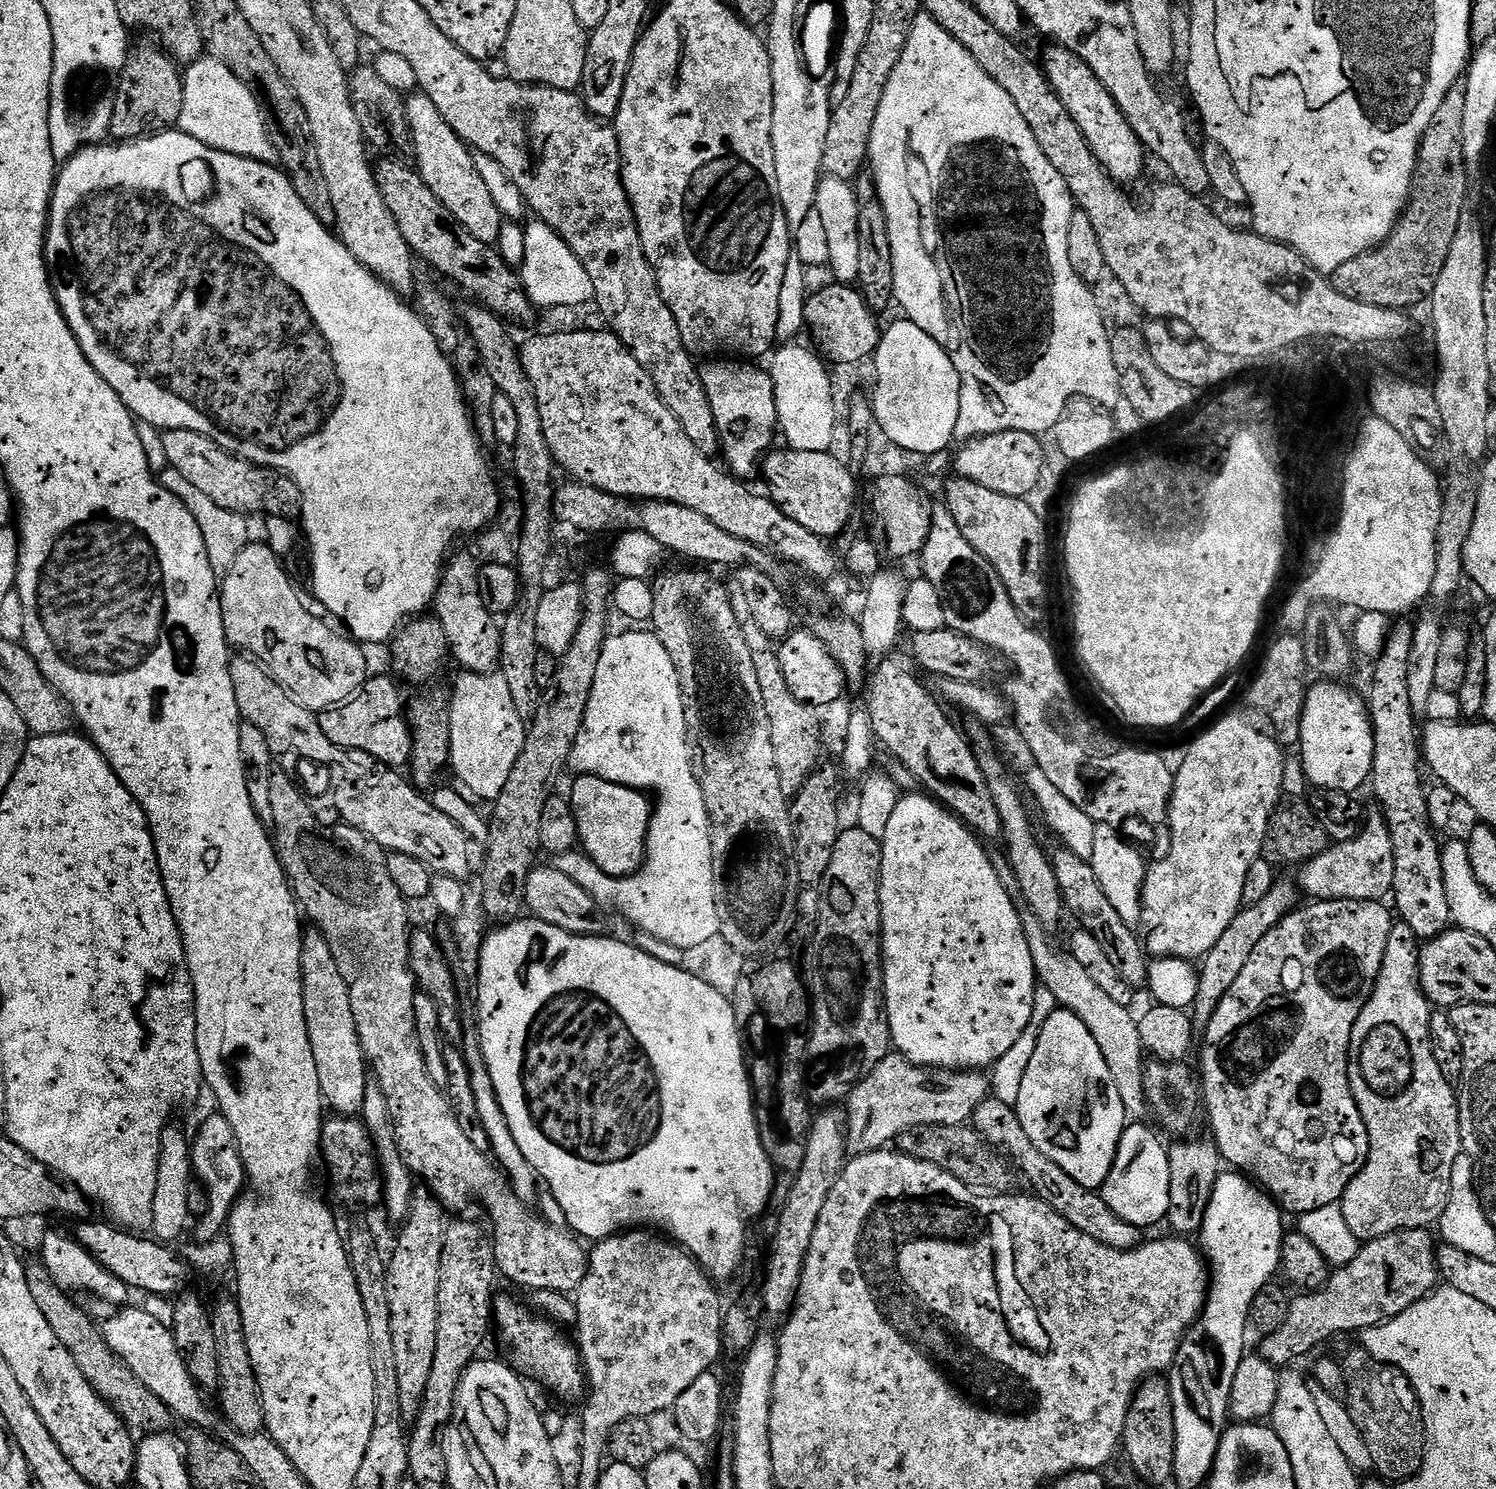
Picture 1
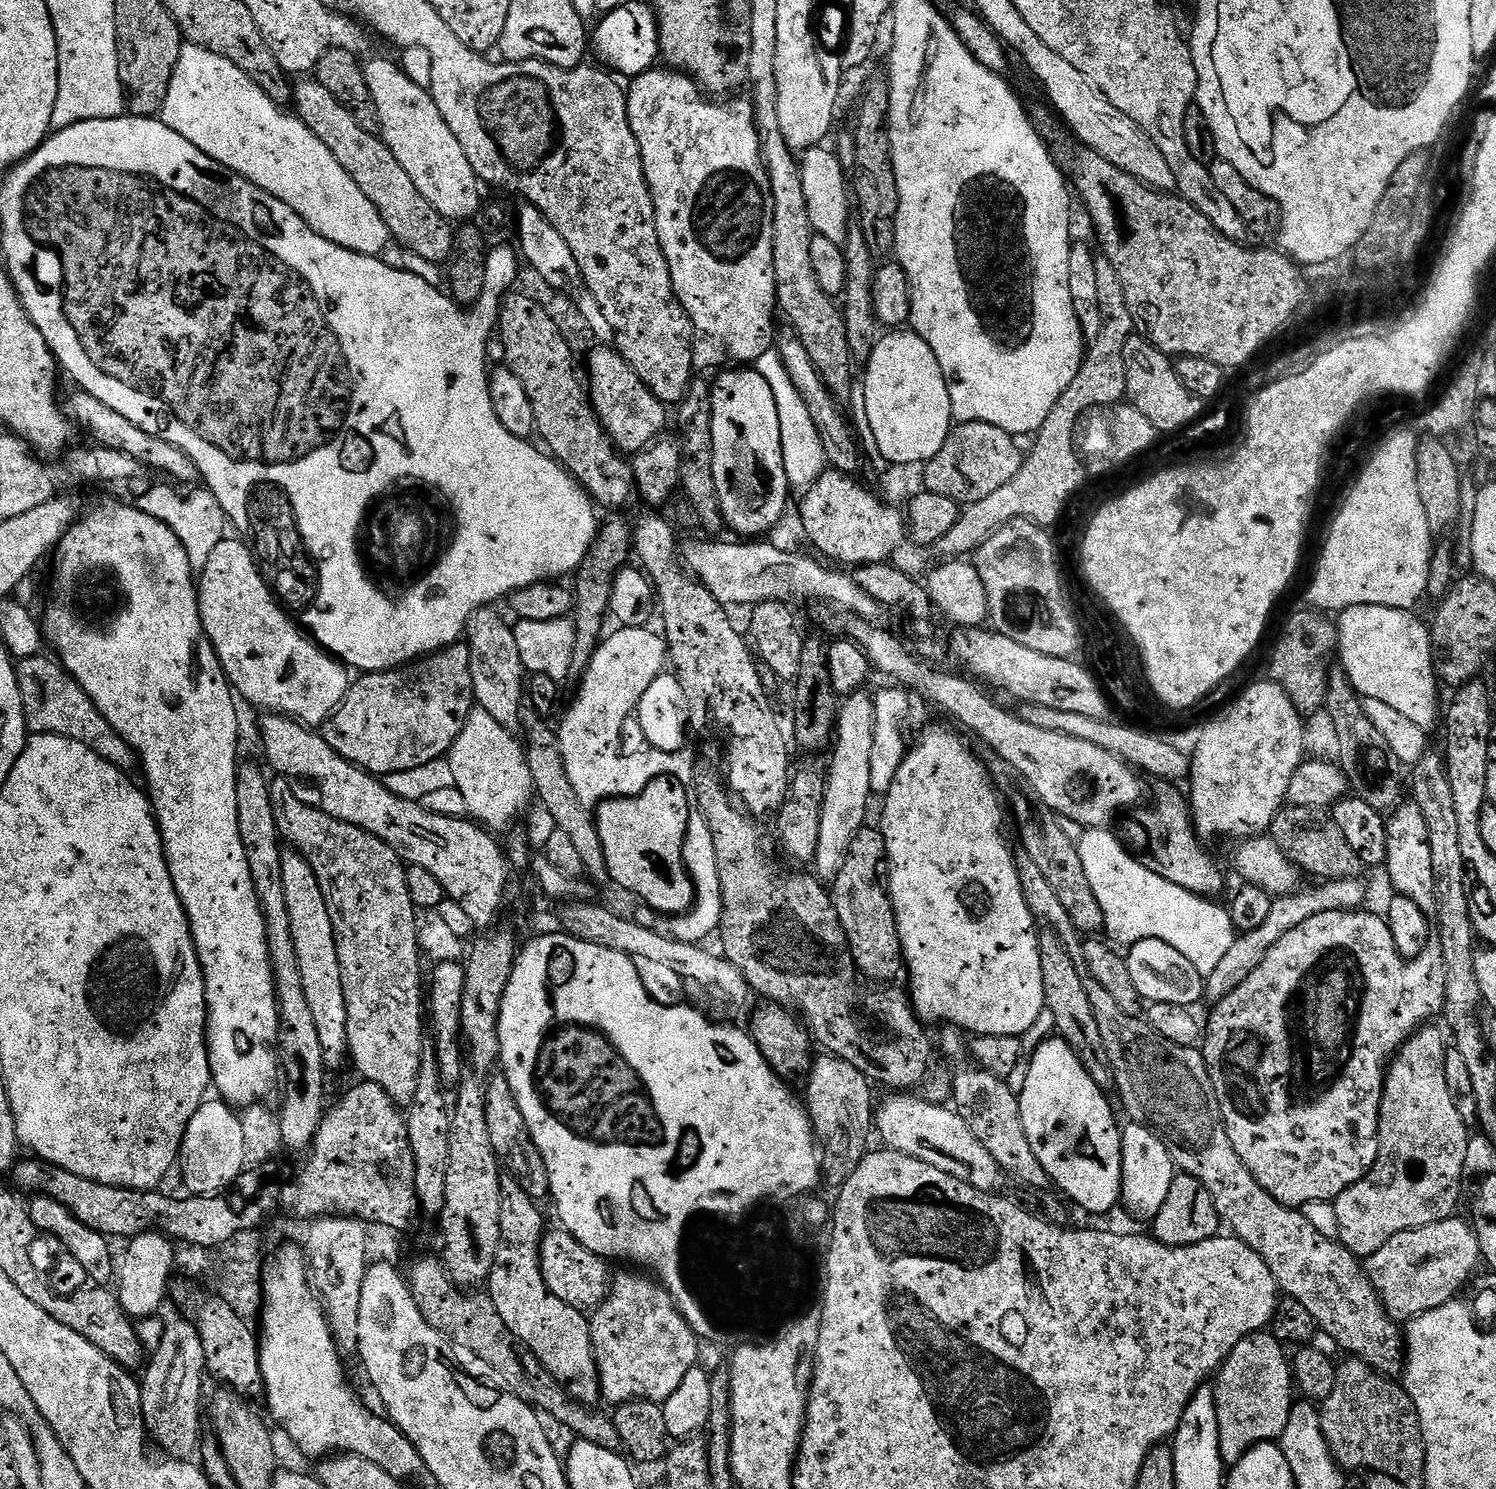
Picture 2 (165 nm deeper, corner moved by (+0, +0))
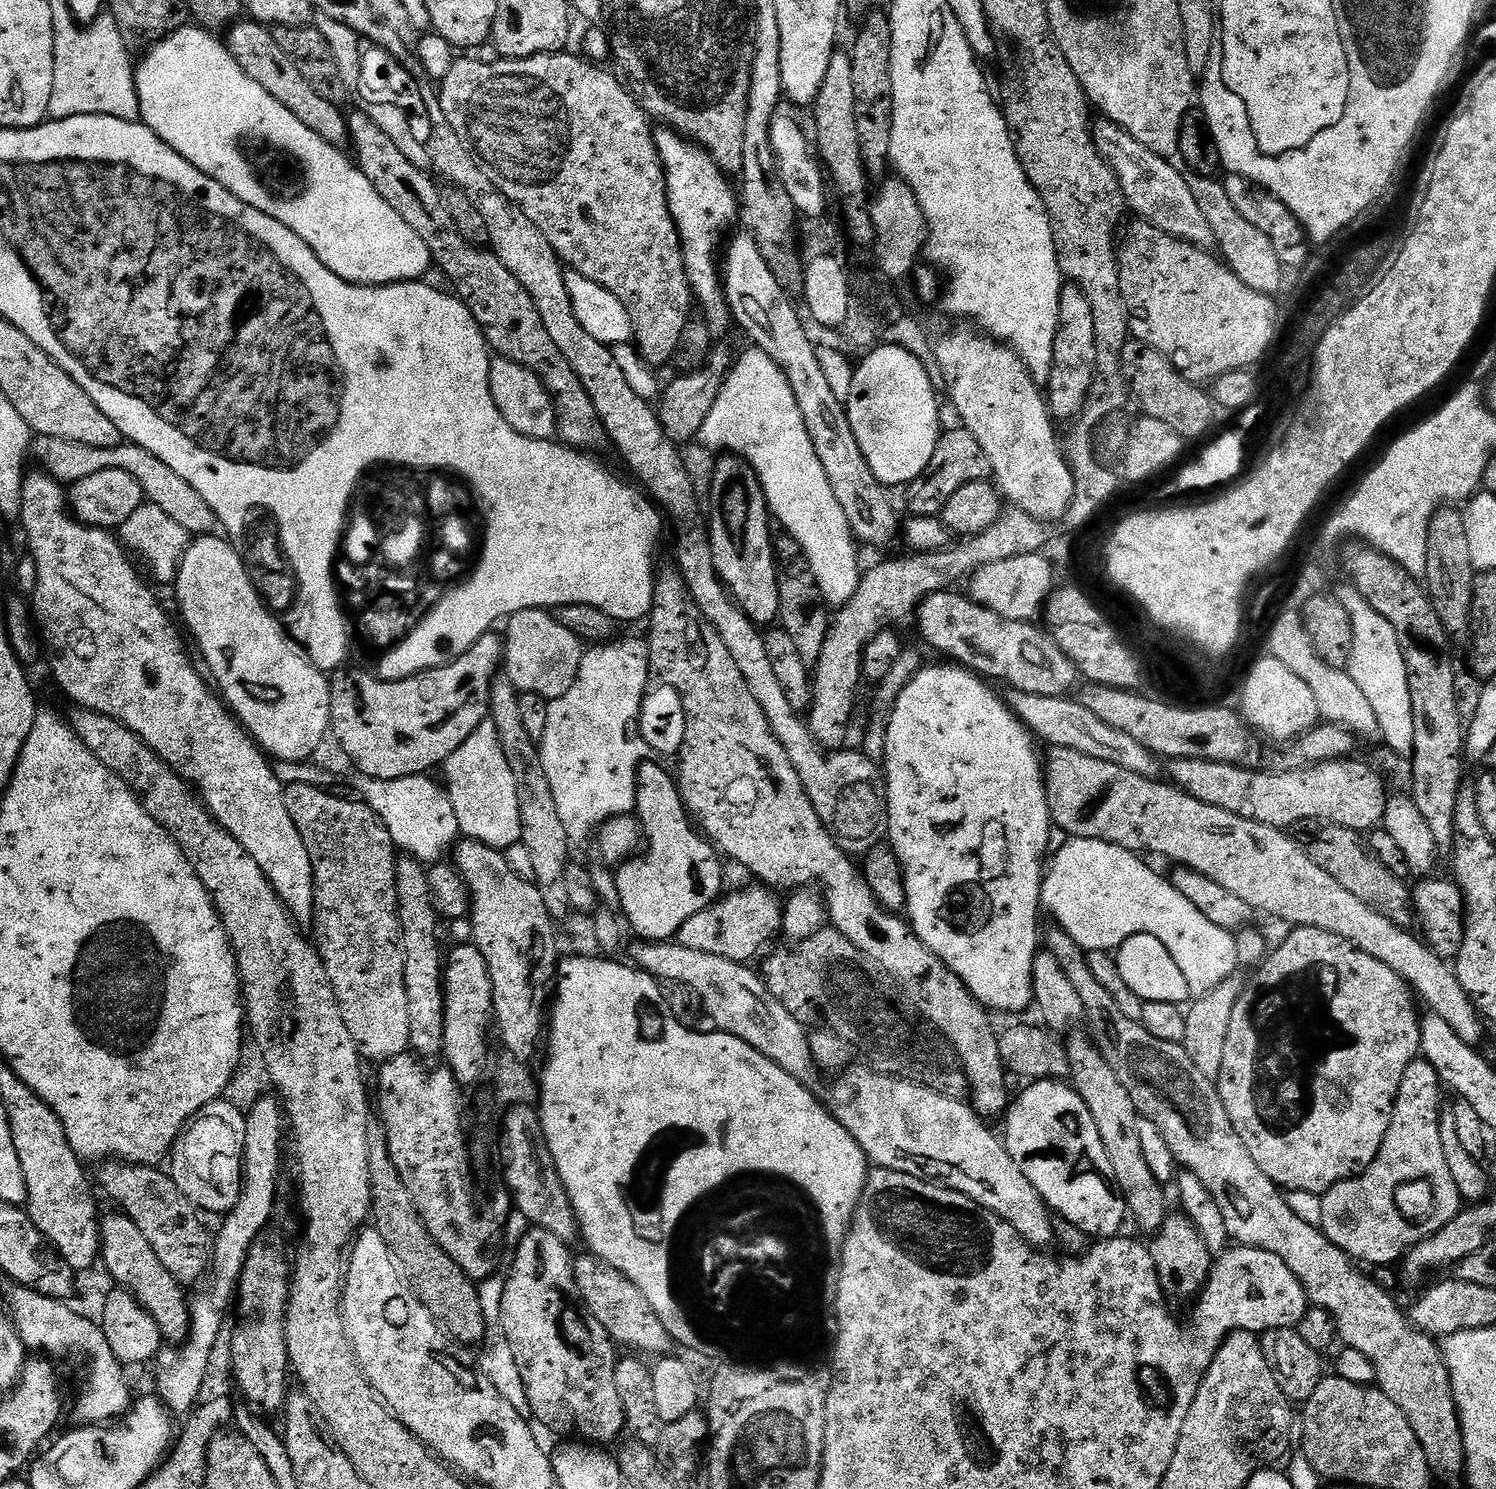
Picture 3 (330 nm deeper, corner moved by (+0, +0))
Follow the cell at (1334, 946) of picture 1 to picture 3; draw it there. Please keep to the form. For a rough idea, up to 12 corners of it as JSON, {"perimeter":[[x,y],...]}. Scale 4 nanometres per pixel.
{"perimeter":[[1292,933],[1218,1087],[1262,1174],[1321,1197],[1382,1150],[1422,1016],[1390,966]]}

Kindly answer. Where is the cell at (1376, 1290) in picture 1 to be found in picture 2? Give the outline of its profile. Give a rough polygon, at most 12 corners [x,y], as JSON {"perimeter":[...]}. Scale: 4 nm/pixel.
{"perimeter":[[1453,1218],[1394,1234],[1366,1271],[1390,1318],[1453,1303],[1480,1263]]}

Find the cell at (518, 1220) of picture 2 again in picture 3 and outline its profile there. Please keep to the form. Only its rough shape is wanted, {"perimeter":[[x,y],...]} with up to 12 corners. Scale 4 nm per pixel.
{"perimeter":[[529,1227],[499,1327],[531,1419],[593,1446],[625,1431],[618,1348],[569,1245]]}

